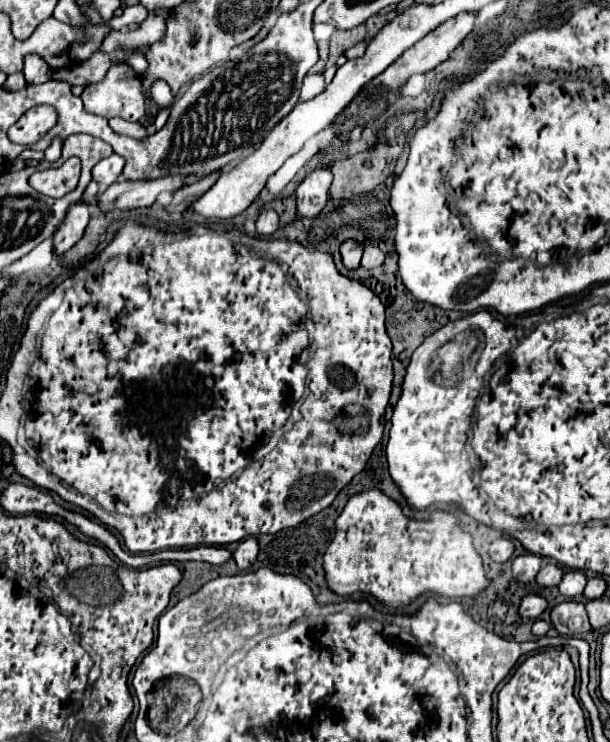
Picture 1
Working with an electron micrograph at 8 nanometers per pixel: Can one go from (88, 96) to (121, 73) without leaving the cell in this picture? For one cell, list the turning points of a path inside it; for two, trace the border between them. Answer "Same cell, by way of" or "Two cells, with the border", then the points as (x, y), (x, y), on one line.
Same cell, by way of (107, 85)

